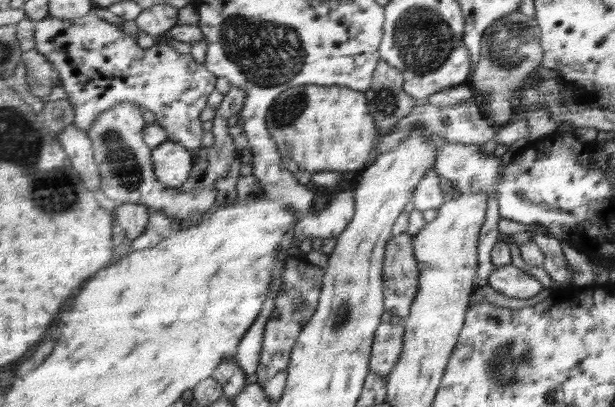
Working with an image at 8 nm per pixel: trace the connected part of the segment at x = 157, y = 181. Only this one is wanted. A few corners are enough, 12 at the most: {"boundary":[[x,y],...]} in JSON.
{"boundary":[[118,103],[90,130],[104,197],[196,221],[215,186],[167,186],[144,106]]}

